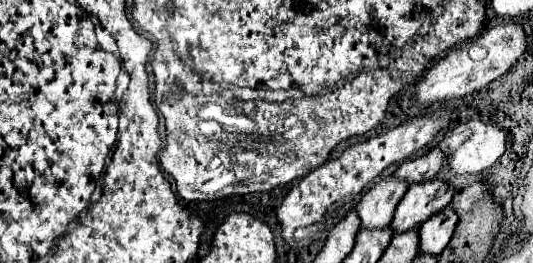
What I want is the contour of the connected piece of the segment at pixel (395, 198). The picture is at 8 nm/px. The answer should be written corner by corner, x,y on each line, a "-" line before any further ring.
384,177
368,193
364,193
362,201
356,205
360,229
380,229
390,225
394,209
404,197
406,187
408,185
396,177

